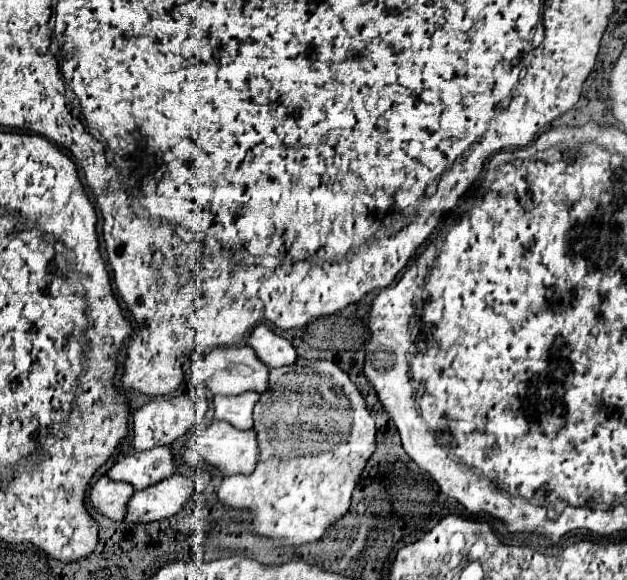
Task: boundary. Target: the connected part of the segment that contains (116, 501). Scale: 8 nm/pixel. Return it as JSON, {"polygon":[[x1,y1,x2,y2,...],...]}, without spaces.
{"polygon":[[101,477,93,487,89,501,91,505,111,521,123,521,125,517,125,503,133,495,133,487,127,483,117,483,111,479]]}

